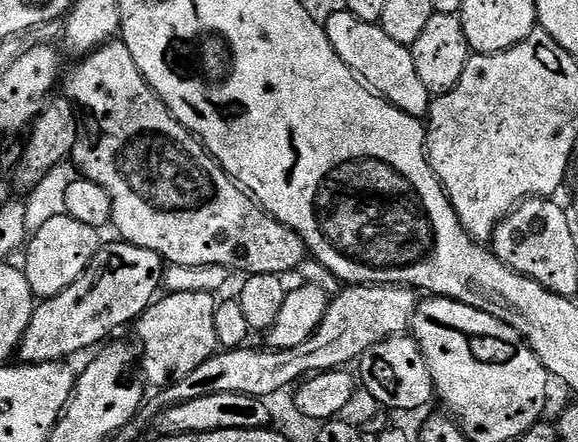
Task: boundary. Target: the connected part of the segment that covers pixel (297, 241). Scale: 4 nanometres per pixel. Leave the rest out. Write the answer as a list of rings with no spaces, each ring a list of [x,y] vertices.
[[[111,41],[98,47],[95,51],[91,51],[89,55],[81,60],[82,63],[78,67],[78,76],[74,79],[74,95],[72,99],[79,108],[82,107],[86,111],[91,111],[94,116],[90,120],[85,120],[85,134],[79,138],[78,144],[74,147],[72,162],[79,167],[81,178],[88,181],[96,181],[96,185],[100,185],[104,189],[108,189],[108,197],[112,197],[112,227],[118,230],[125,242],[136,245],[140,249],[152,249],[152,253],[156,253],[167,264],[176,267],[224,267],[231,272],[246,271],[247,276],[251,275],[281,275],[285,276],[286,271],[294,271],[302,263],[302,258],[307,258],[308,252],[304,241],[292,229],[288,229],[280,221],[276,221],[267,215],[257,202],[251,196],[247,195],[229,175],[226,170],[213,159],[198,142],[195,136],[191,135],[190,130],[184,125],[180,125],[180,121],[176,121],[176,117],[168,108],[159,95],[146,84],[146,78],[140,73],[140,69],[136,65],[136,61],[132,61],[132,53],[128,53],[128,49],[120,41]]]

